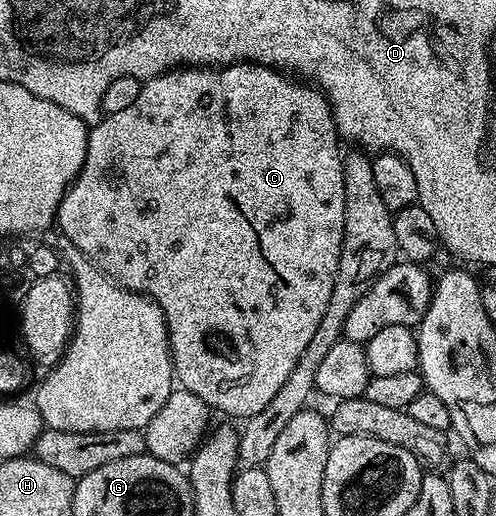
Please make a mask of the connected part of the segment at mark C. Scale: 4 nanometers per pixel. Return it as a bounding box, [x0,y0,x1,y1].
[55,63,345,419]

